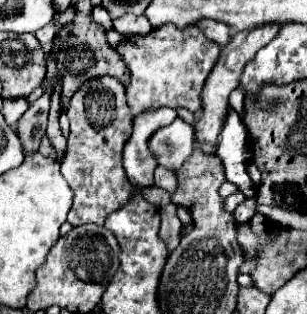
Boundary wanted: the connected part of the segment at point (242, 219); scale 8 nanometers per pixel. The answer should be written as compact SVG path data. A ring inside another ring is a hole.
M244 199L232 213L234 213L234 219L236 219L236 223L246 223L246 221L250 221L252 217L254 217L254 213L256 213L256 199Z

